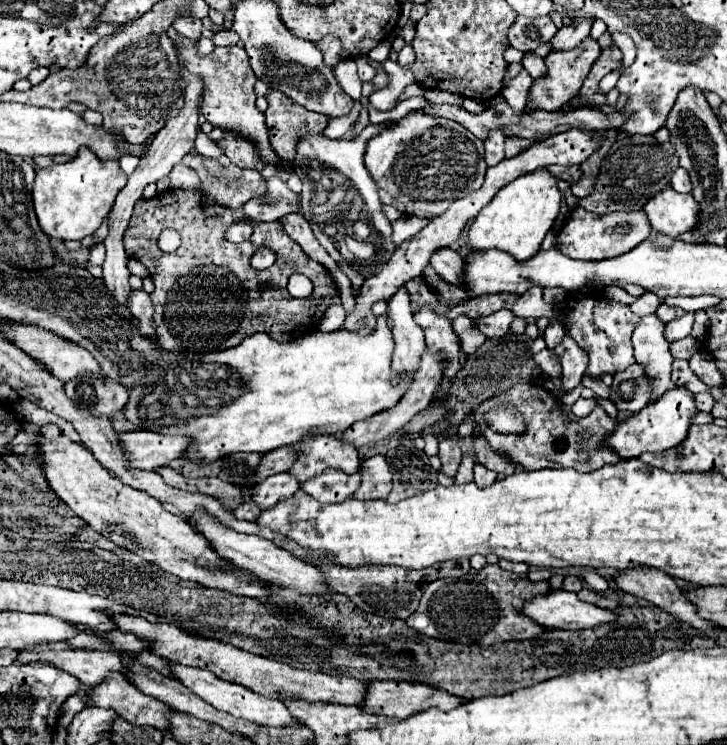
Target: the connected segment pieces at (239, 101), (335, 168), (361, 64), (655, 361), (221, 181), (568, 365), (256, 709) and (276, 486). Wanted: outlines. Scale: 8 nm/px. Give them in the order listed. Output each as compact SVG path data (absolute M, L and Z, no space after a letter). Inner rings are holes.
M173 28L167 30L167 36L173 40L175 48L177 48L177 56L181 60L181 64L187 70L193 70L193 74L197 74L199 78L203 78L203 102L201 102L201 114L217 128L221 130L233 130L239 132L243 136L253 138L253 142L259 148L259 156L267 162L267 164L275 164L279 162L277 154L273 152L271 144L269 144L269 136L267 136L267 126L265 126L265 116L257 110L255 106L255 82L257 76L253 74L251 66L249 66L249 58L245 54L243 48L239 46L227 46L227 48L215 48L211 54L207 56L199 56L197 52L197 42L189 40L189 38L181 38Z
M371 124L353 140L331 140L325 134L303 134L297 140L297 156L293 160L295 174L303 182L301 212L311 224L315 238L337 262L347 262L365 278L381 272L395 252L391 242L391 222L381 212L377 184L363 164L367 140L383 132L385 126L387 124Z
M361 55L355 58L355 62L358 68L358 75L362 82L371 81L376 72L376 70L368 64L367 60L367 55Z
M655 314L643 316L641 324L633 332L635 360L645 366L645 374L649 374L649 384L653 386L653 400L661 398L665 390L673 390L671 382L671 362L673 356L669 352L669 342L663 336L665 324L659 322Z
M187 154L183 162L191 166L199 178L201 178L201 190L205 194L211 194L219 200L219 204L225 204L229 208L241 208L248 200L263 196L266 193L266 184L263 176L255 170L241 170L235 164L229 162L227 156L219 156L217 162L225 170L225 178L209 176L209 172L203 166L205 156L201 154Z
M565 336L565 340L555 348L555 352L557 352L557 356L561 360L561 366L563 366L563 376L561 376L563 390L571 392L573 388L579 386L581 376L587 370L589 358L587 358L585 350L581 350L577 346L577 342L569 336Z
M175 662L173 664L173 678L177 678L193 694L197 694L199 698L203 698L205 702L209 702L217 710L229 712L229 714L233 714L237 718L243 718L243 720L249 720L249 722L255 722L255 724L263 724L263 726L297 726L297 724L301 724L297 718L293 718L289 714L289 710L287 710L287 706L283 702L259 696L259 694L251 692L245 686L221 680L221 678L217 678L213 672L209 672L205 668L193 668L193 666L183 666L183 664Z
M275 474L265 480L259 480L251 490L251 498L263 512L281 500L287 500L291 494L295 494L299 490L297 484L299 482L291 474Z

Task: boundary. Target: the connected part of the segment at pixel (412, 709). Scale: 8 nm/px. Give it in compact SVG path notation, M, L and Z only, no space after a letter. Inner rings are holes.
M369 680L369 694L365 694L365 706L361 706L361 710L365 710L367 714L377 714L377 716L389 716L395 720L405 720L409 716L413 716L415 712L423 712L427 708L439 708L443 712L453 710L461 704L463 700L459 696L453 696L445 690L433 688L429 684L421 684L421 682L405 682L405 680Z

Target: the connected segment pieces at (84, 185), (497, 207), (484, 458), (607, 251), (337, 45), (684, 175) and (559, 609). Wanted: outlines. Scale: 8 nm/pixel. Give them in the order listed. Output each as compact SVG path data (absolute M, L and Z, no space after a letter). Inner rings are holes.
M79 150L77 156L65 164L53 164L37 170L33 180L33 206L41 230L59 240L81 240L91 236L113 208L113 202L127 176L119 162L101 162L91 150Z
M539 168L527 176L501 188L493 200L479 212L469 228L471 250L497 248L509 252L515 260L529 260L539 252L545 234L551 230L555 218L559 216L561 192L557 188L557 178L547 170Z
M479 428L473 432L473 440L475 440L475 458L479 464L483 464L489 470L495 472L503 472L503 474L511 474L515 472L515 464L509 462L509 458L505 458L505 454L497 454L497 450L489 450L489 444L481 438Z
M575 208L565 220L561 232L557 234L557 250L561 250L565 256L575 260L599 262L633 250L637 244L647 240L651 232L653 230L649 226L645 212L617 212L617 214L597 216L597 214L589 214L587 210Z
M323 38L321 42L317 42L317 48L323 52L325 64L329 68L335 68L341 62L339 54L343 52L343 46L341 46L341 42L337 38Z
M679 168L679 170L673 174L673 178L671 178L671 186L673 186L673 190L677 190L677 192L691 192L693 186L691 186L691 180L689 180L689 172L683 170L683 168Z
M551 590L547 596L531 598L523 604L523 614L539 626L559 630L597 628L615 620L615 614L611 610L581 602L577 594L565 590Z

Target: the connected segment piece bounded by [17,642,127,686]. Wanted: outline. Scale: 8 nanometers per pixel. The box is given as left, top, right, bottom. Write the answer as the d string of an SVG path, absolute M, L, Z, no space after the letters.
M41 642L41 646L33 646L33 650L21 650L17 656L21 664L31 662L49 662L69 674L73 674L85 686L97 686L103 682L105 674L111 670L127 672L123 660L117 652L111 650L77 650L67 642Z

